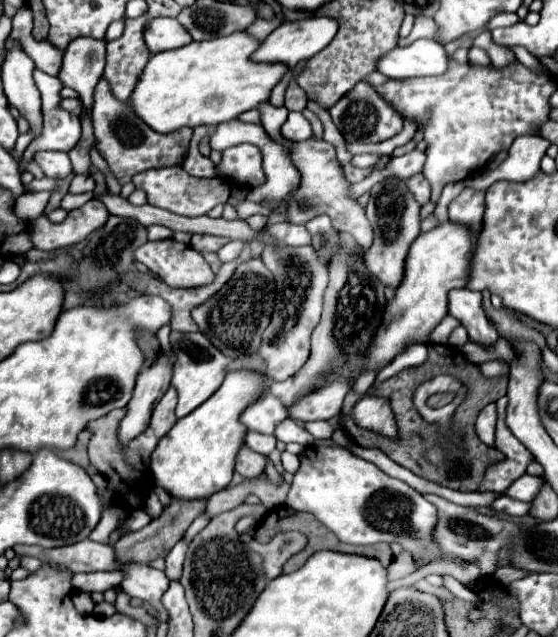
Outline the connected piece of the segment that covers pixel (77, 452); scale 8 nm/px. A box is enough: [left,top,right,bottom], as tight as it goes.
[57,429,91,469]

